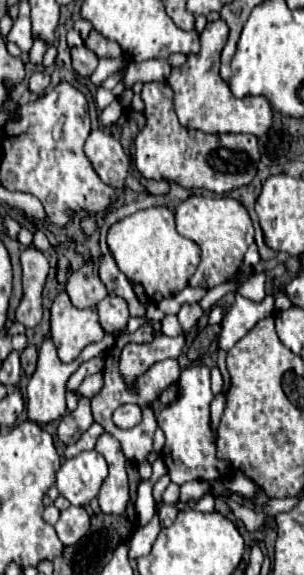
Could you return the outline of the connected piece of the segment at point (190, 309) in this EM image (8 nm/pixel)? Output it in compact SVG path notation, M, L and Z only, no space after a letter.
M184 304L178 312L178 322L180 322L182 330L188 332L198 322L200 316L202 316L202 308L198 304Z

